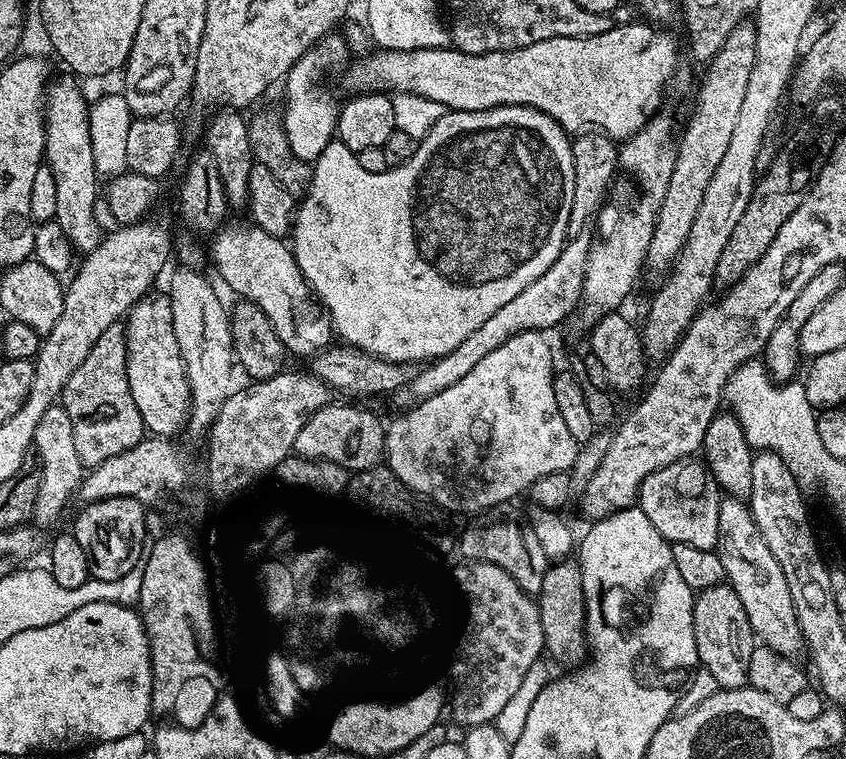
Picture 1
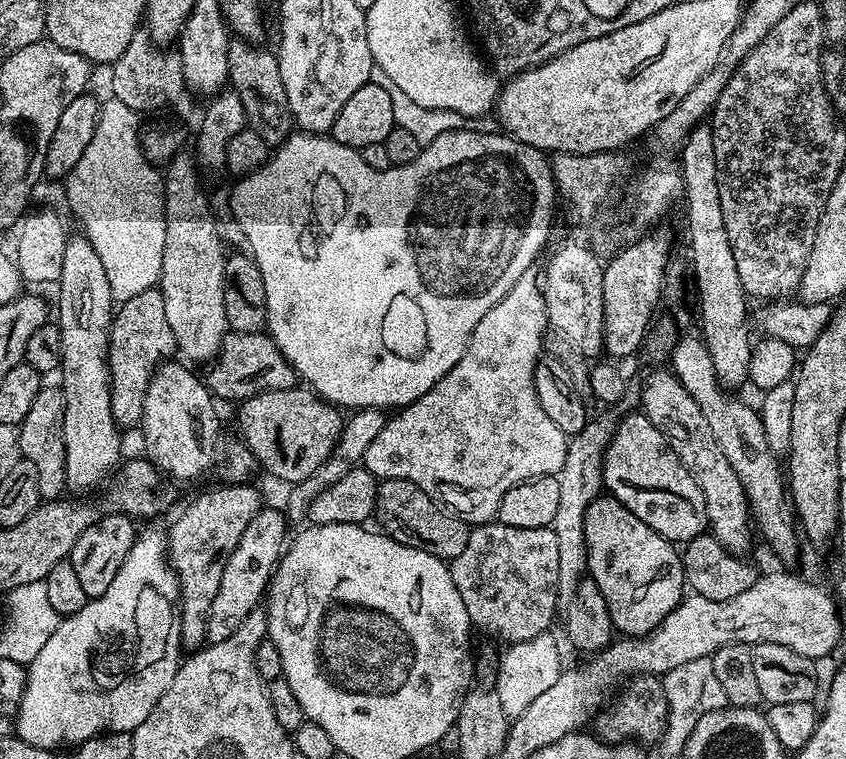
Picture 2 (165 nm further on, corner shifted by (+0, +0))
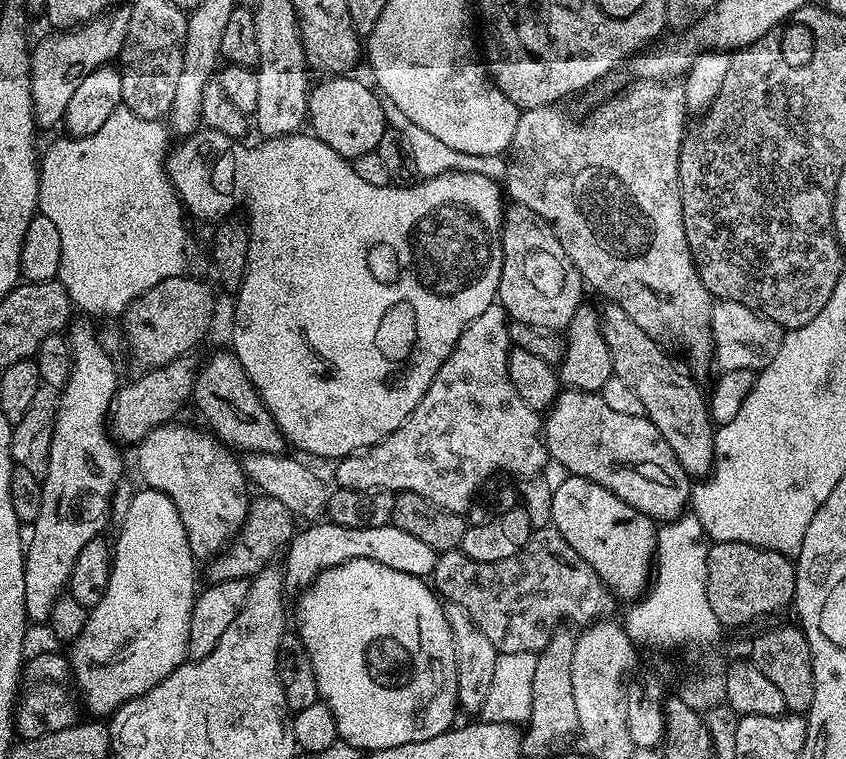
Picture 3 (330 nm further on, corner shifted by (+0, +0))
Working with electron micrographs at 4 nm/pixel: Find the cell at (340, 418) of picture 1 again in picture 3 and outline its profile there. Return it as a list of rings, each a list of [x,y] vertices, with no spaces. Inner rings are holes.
[[[227,351],[216,352],[205,364],[203,361],[199,365],[196,385],[192,387],[191,403],[196,404],[197,410],[204,415],[205,422],[217,433],[212,432],[225,445],[233,449],[241,448],[241,453],[244,454],[249,452],[283,453],[286,448],[284,433],[276,425],[271,410],[264,405],[264,399],[245,374],[242,362],[235,351]]]

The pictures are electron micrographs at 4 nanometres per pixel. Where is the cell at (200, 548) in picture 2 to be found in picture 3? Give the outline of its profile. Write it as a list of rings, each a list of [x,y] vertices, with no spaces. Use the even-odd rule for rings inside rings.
[[[263,494],[257,495],[248,505],[248,513],[244,519],[244,525],[240,527],[232,543],[228,545],[219,555],[213,556],[208,568],[208,580],[215,582],[217,580],[242,580],[251,577],[253,574],[269,567],[276,555],[287,549],[294,535],[294,517],[278,498],[270,498]]]

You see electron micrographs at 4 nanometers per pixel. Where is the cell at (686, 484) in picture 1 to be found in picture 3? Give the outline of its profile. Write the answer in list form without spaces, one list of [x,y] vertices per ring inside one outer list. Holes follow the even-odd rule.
[[[564,390],[543,417],[542,435],[548,455],[555,463],[557,460],[573,476],[585,476],[588,480],[598,482],[598,486],[610,490],[622,498],[622,502],[634,506],[634,510],[646,514],[652,521],[667,522],[685,515],[692,498],[693,481],[688,472],[682,470],[678,458],[674,458],[670,442],[662,438],[662,434],[649,422],[647,416],[622,414],[613,410],[594,392]]]

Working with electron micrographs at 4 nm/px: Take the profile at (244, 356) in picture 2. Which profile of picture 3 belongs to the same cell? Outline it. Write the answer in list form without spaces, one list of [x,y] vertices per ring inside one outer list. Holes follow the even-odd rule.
[[[195,355],[179,356],[169,364],[153,367],[145,376],[132,380],[129,384],[121,383],[112,399],[110,413],[110,432],[121,445],[139,445],[160,424],[167,424],[173,419],[179,404],[188,404],[192,398],[192,387],[196,385],[198,360]]]

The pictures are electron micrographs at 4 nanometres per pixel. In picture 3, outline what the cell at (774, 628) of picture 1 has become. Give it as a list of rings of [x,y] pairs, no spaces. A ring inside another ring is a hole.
[[[611,302],[605,303],[605,305],[605,308],[599,309],[600,325],[602,334],[606,338],[606,344],[610,346],[613,373],[618,378],[625,380],[638,393],[638,398],[642,398],[644,415],[662,434],[662,438],[666,438],[666,442],[670,442],[670,450],[674,450],[674,458],[678,458],[682,470],[686,470],[689,477],[692,478],[703,478],[709,475],[712,471],[716,433],[705,393],[700,393],[699,386],[695,384],[697,381],[683,367],[680,369],[667,356],[669,353],[657,344],[654,338],[650,338],[650,334],[646,334],[646,330],[642,330],[642,326],[638,326],[638,322],[634,322],[634,318],[630,318],[630,314],[626,314],[626,310],[622,310],[622,306]]]

